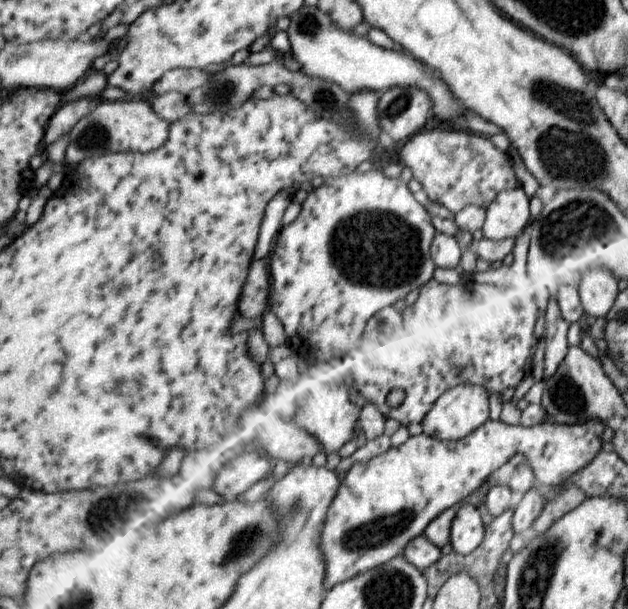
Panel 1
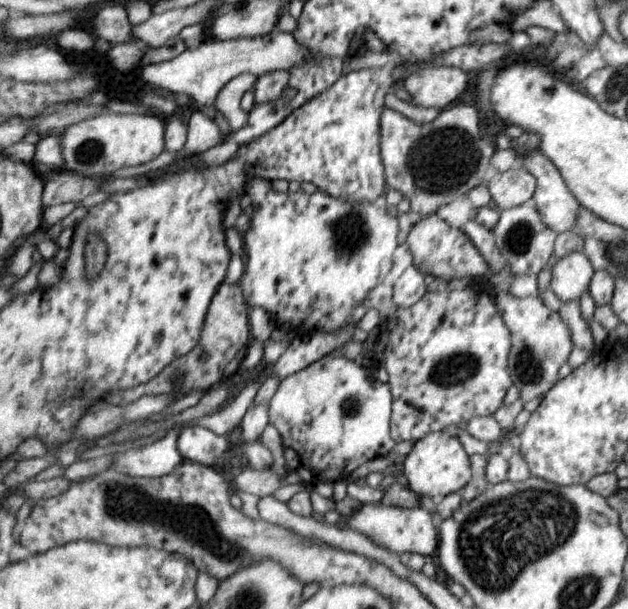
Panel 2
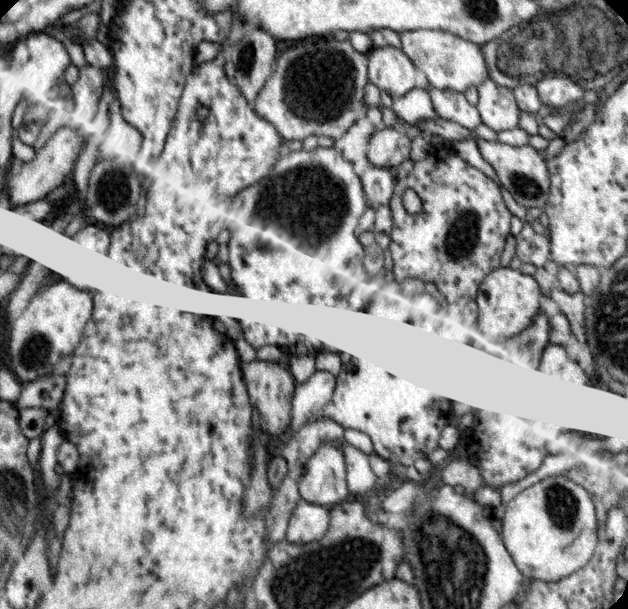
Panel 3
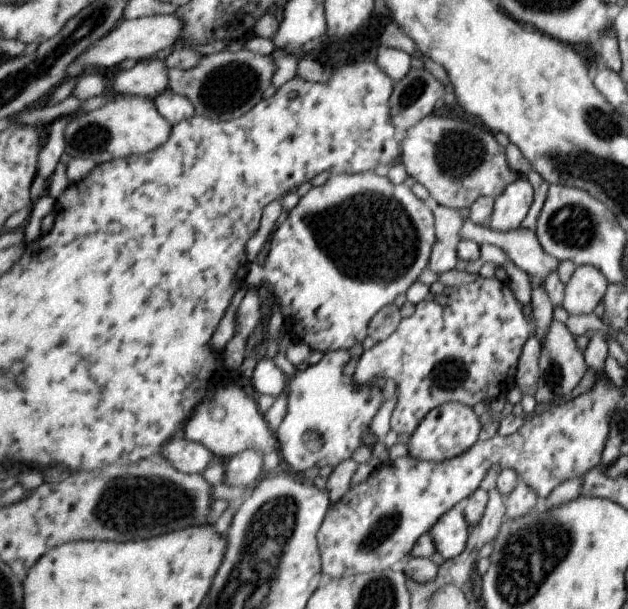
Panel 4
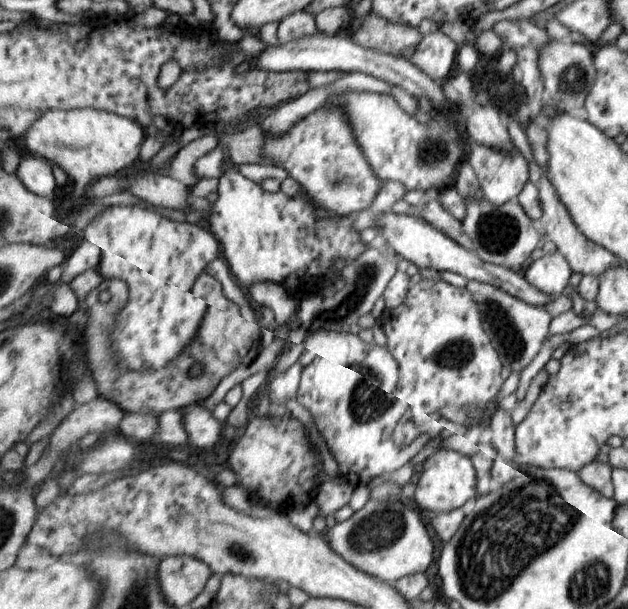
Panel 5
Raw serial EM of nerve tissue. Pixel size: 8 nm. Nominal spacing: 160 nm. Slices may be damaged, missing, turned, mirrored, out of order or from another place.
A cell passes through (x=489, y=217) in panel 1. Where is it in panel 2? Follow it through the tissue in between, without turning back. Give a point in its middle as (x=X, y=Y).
(x=514, y=188)

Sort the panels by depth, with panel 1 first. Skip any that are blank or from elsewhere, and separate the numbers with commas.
1, 4, 3, 2, 5

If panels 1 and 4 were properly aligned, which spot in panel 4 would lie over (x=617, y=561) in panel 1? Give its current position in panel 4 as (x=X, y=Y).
(x=610, y=565)

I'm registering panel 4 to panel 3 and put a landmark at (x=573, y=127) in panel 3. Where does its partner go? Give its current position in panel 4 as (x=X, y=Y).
(x=625, y=349)

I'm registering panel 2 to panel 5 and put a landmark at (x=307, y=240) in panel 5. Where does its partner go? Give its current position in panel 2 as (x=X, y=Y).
(x=317, y=253)

